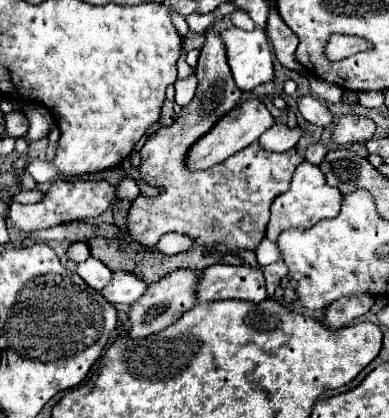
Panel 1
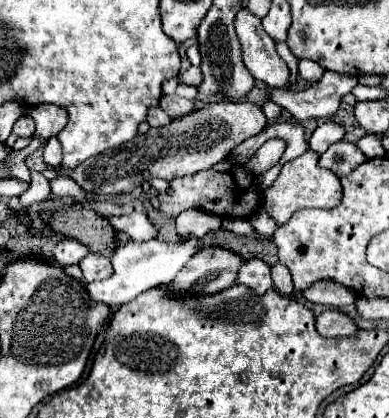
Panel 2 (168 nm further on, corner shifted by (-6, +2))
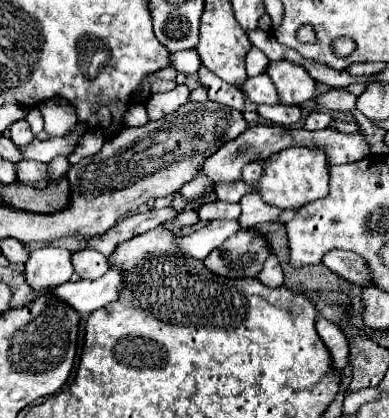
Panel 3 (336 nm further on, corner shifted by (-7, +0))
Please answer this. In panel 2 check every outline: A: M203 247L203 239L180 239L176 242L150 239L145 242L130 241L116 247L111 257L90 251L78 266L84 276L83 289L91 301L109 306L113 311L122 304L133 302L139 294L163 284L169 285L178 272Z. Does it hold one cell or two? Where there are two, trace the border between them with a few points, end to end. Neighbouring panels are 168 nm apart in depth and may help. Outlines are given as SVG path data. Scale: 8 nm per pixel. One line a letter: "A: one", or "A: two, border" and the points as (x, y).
A: two, border (111, 257), (110, 264), (112, 269), (107, 277), (84, 282)

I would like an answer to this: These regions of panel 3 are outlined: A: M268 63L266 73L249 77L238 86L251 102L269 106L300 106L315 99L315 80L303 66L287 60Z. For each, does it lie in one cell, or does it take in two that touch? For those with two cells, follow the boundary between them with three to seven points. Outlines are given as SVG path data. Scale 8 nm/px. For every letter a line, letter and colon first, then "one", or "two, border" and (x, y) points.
A: two, border (266, 72), (276, 88), (282, 104)

